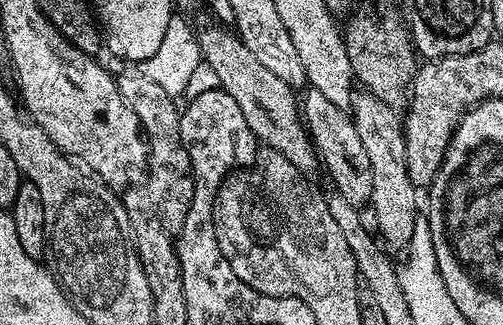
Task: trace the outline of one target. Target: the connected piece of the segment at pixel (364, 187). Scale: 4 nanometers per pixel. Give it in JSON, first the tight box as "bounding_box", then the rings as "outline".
{"bounding_box":[300,87,372,206],"outline":[[[307,87],[306,97],[300,100],[300,111],[310,134],[310,140],[314,143],[316,156],[319,161],[326,163],[326,172],[334,183],[333,191],[337,195],[348,198],[355,206],[370,204],[372,194],[372,170],[368,154],[364,154],[364,142],[360,142],[360,134],[354,125],[353,115],[347,109],[335,106],[320,90]]]}

